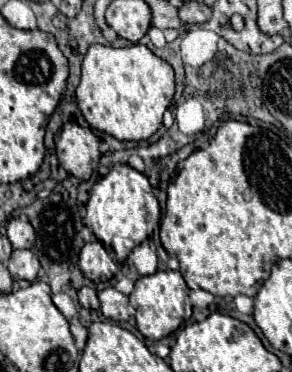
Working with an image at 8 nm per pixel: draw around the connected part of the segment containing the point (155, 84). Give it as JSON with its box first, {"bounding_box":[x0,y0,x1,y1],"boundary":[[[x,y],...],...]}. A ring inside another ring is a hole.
{"bounding_box":[76,45,174,141],"boundary":[[[92,45],[82,61],[76,103],[90,127],[120,141],[148,139],[162,125],[162,115],[174,97],[174,71],[146,45]]]}

